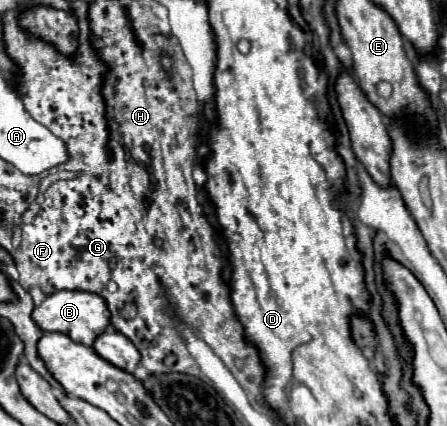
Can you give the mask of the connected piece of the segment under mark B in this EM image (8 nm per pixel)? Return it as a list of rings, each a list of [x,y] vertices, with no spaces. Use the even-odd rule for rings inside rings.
[[[57,291],[57,293],[51,293],[39,307],[35,307],[33,319],[43,331],[65,333],[81,345],[93,345],[97,335],[101,335],[111,323],[109,321],[111,315],[107,311],[107,301],[101,295],[89,293],[89,291]]]

